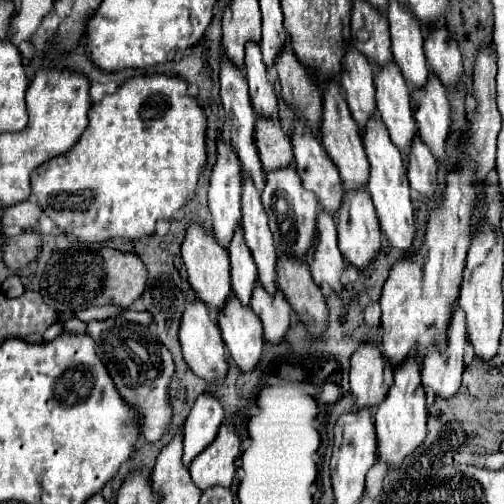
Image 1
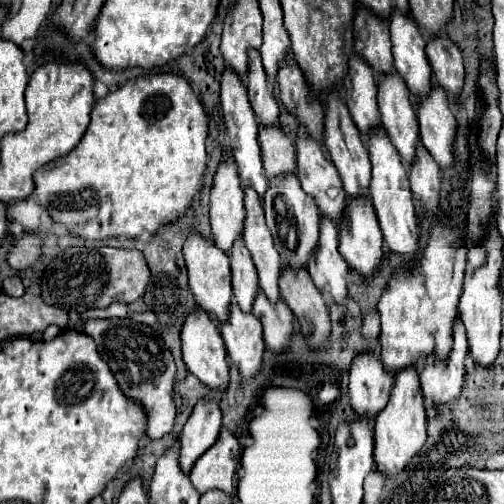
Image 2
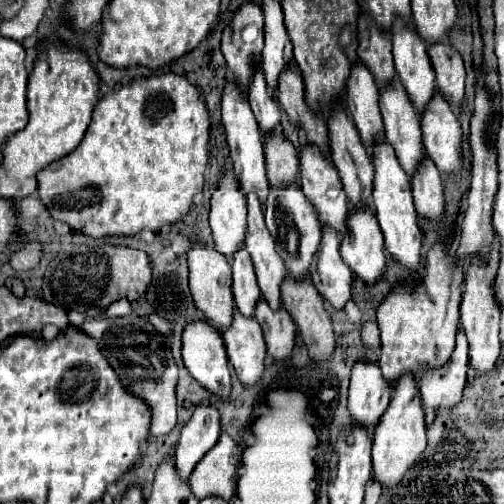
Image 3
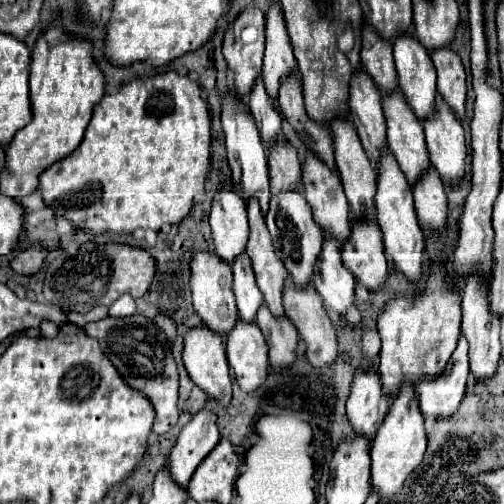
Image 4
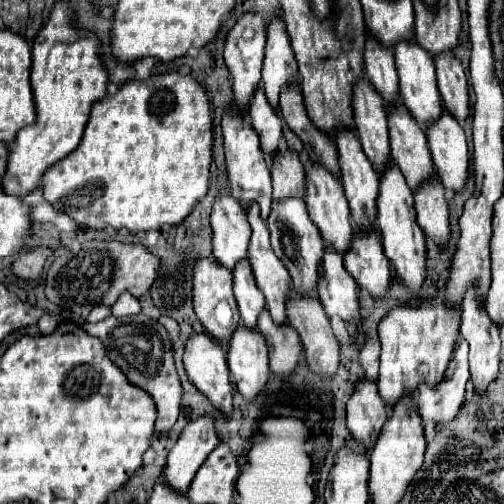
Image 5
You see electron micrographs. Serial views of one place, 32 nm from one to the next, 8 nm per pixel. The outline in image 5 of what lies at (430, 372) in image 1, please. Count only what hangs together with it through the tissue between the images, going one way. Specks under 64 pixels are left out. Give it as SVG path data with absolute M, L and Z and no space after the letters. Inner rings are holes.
M460 342L446 368L444 380L434 390L420 386L418 414L422 418L424 428L448 424L454 416L458 416L466 400L466 384L470 380L466 356L468 356L468 344Z

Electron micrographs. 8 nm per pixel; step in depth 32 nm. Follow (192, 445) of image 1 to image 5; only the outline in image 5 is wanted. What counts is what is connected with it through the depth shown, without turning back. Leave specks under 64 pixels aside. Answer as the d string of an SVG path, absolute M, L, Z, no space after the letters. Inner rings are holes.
M202 416L190 422L180 434L176 446L168 454L168 466L162 472L164 482L178 494L188 494L188 488L198 472L198 468L206 462L210 452L218 446L218 438L214 432L212 416Z

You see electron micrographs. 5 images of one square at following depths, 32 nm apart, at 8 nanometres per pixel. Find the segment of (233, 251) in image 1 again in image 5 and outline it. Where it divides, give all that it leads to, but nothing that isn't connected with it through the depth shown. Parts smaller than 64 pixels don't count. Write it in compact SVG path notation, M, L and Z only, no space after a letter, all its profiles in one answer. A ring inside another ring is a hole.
M242 264L234 272L234 296L238 300L242 326L254 330L260 312L266 310L266 300L264 296L260 296L260 290L256 288L250 264Z

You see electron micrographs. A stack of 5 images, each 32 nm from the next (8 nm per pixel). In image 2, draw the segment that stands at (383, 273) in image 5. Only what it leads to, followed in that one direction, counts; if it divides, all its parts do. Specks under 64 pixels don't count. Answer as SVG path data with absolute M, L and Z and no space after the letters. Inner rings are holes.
M348 198L344 224L340 224L340 246L338 246L338 250L340 250L342 258L362 278L372 278L384 260L382 246L384 246L384 240L382 240L382 232L380 232L372 204L366 198L362 198L362 200L360 198L356 198L356 200Z

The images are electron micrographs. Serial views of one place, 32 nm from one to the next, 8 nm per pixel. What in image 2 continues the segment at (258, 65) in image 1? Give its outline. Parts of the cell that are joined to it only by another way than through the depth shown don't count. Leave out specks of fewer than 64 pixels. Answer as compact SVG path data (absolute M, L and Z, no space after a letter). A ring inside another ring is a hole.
M250 52L250 72L248 72L248 98L252 104L252 110L258 118L258 124L270 128L274 124L278 124L278 116L280 116L280 106L278 100L272 94L272 86L266 82L266 74L260 62L260 52Z

